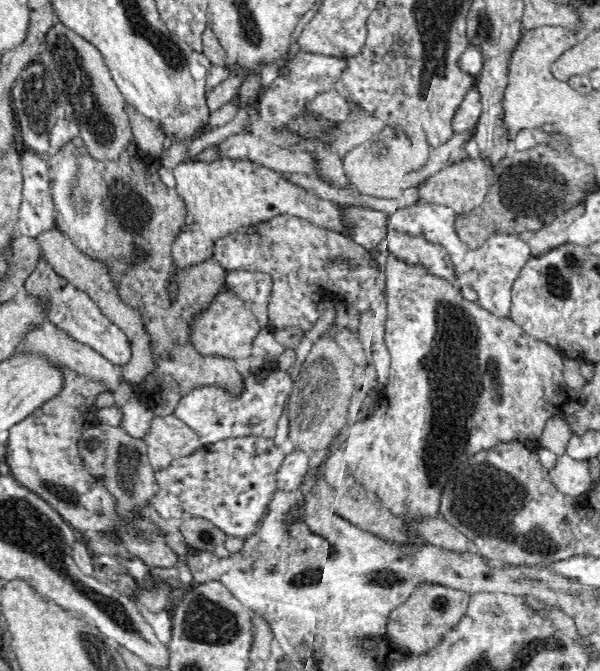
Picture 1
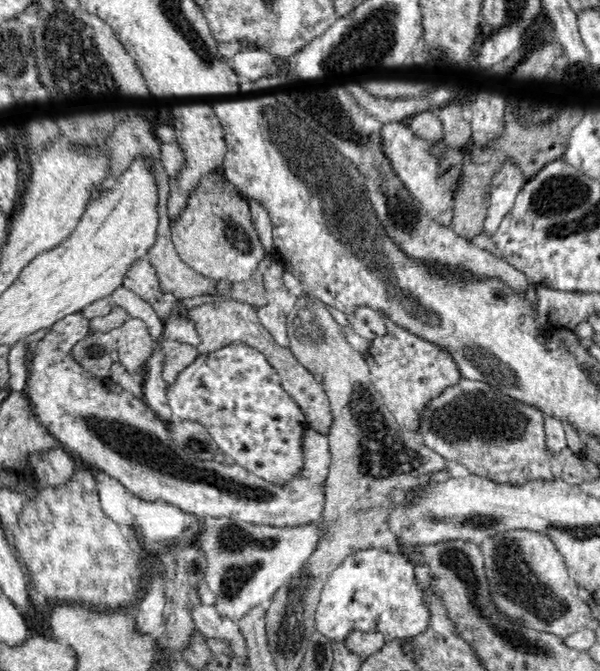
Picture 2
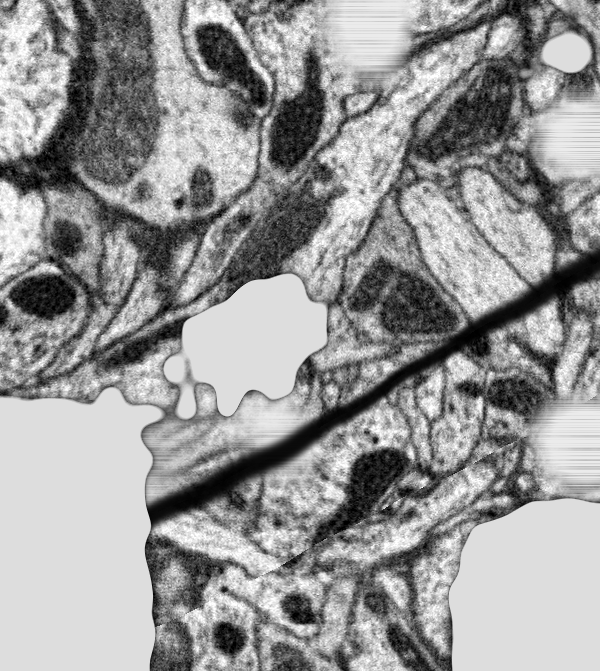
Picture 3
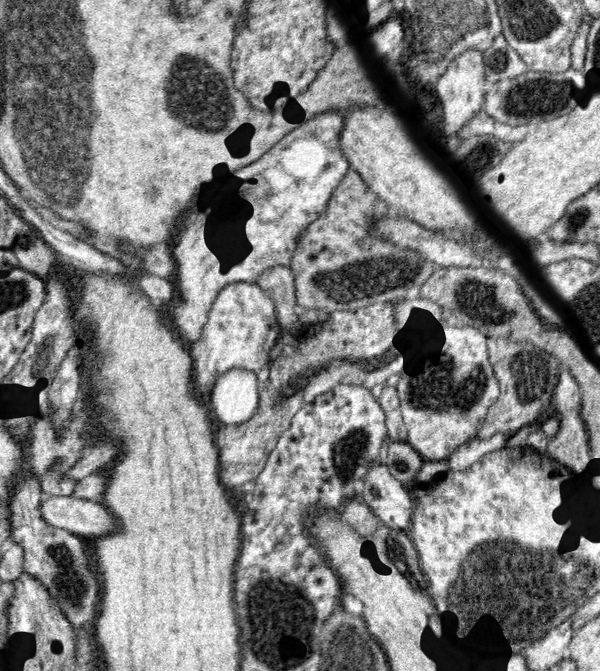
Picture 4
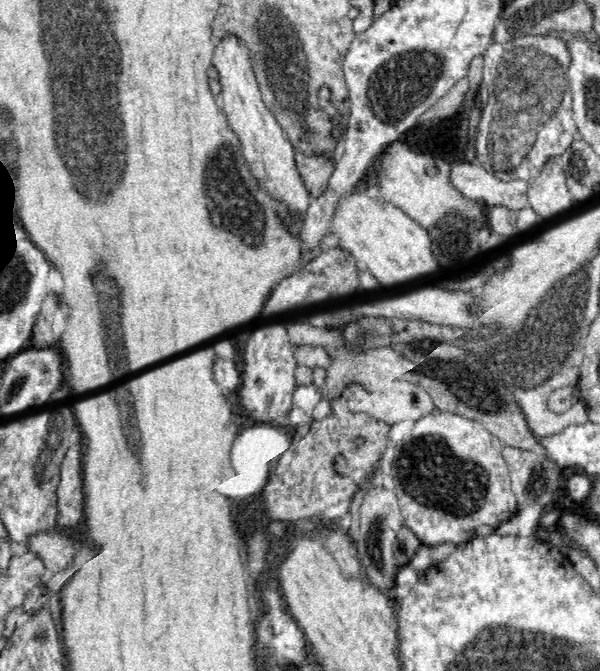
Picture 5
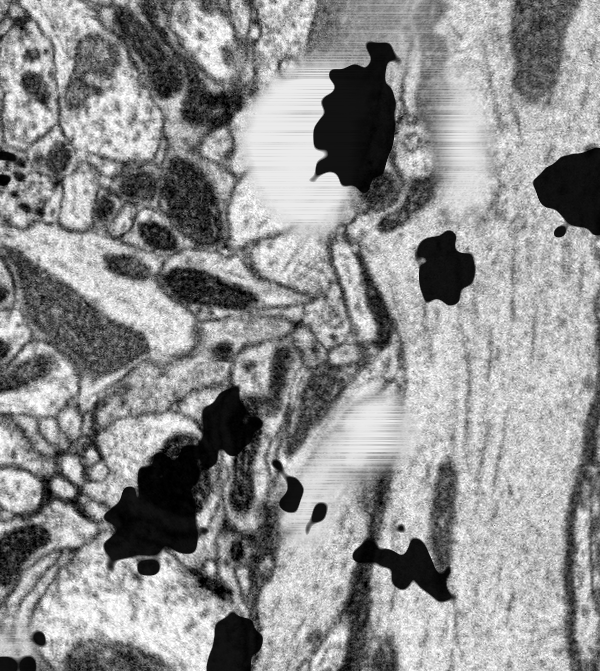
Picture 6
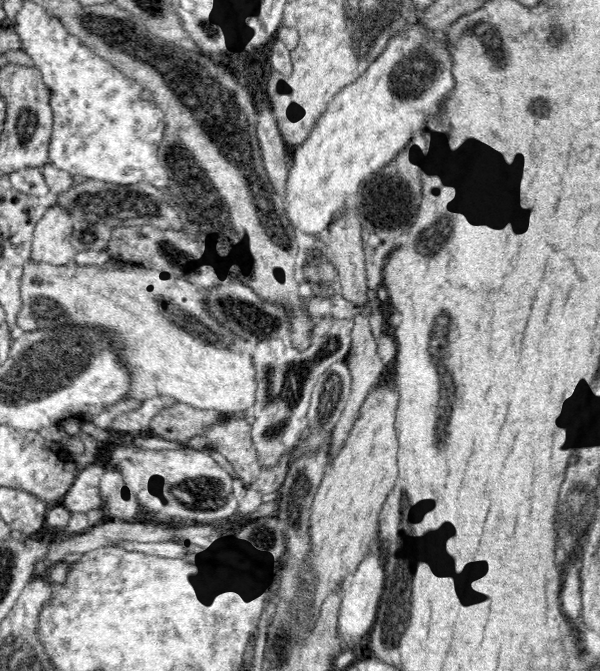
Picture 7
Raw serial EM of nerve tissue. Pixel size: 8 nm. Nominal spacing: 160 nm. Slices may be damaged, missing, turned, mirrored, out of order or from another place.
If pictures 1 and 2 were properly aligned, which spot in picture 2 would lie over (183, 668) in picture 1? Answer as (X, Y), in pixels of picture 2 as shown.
(200, 597)

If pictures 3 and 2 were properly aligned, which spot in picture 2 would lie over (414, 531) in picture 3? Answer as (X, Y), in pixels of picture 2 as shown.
(161, 481)

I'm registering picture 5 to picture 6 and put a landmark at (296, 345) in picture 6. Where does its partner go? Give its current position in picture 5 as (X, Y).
(324, 346)

